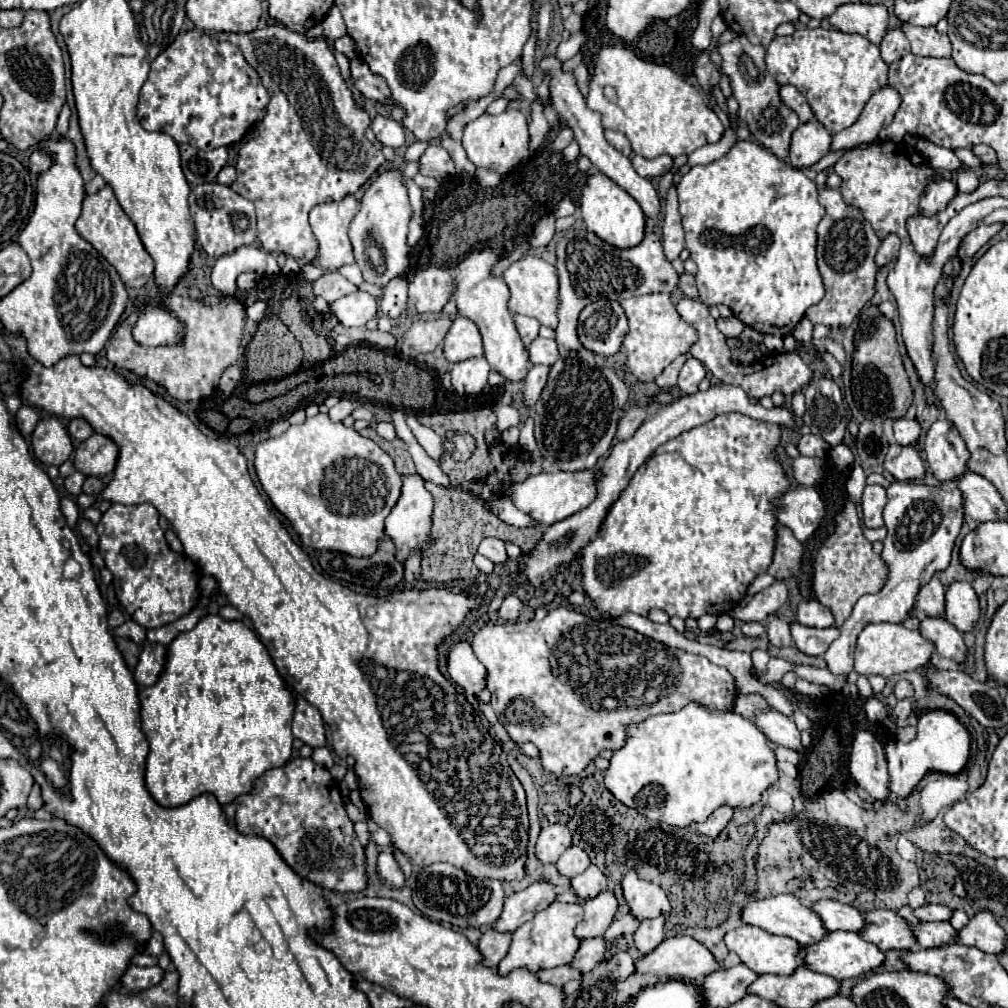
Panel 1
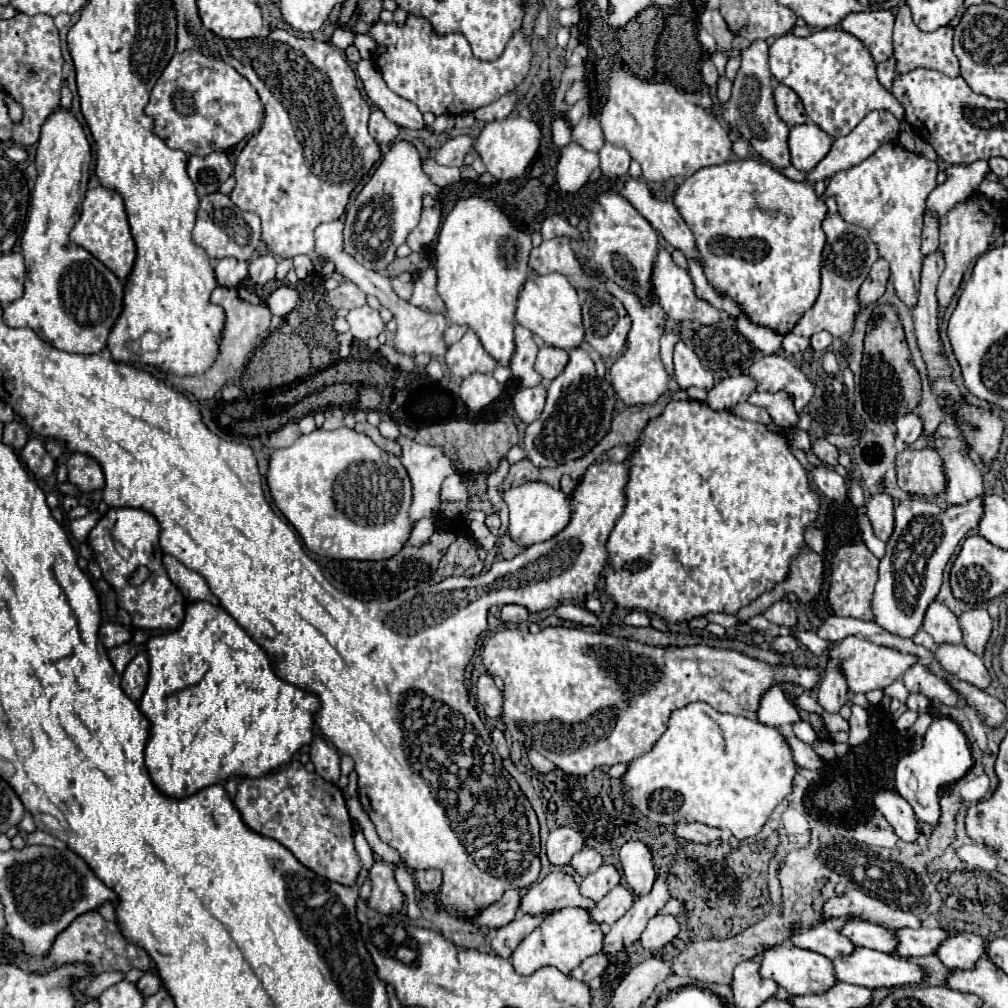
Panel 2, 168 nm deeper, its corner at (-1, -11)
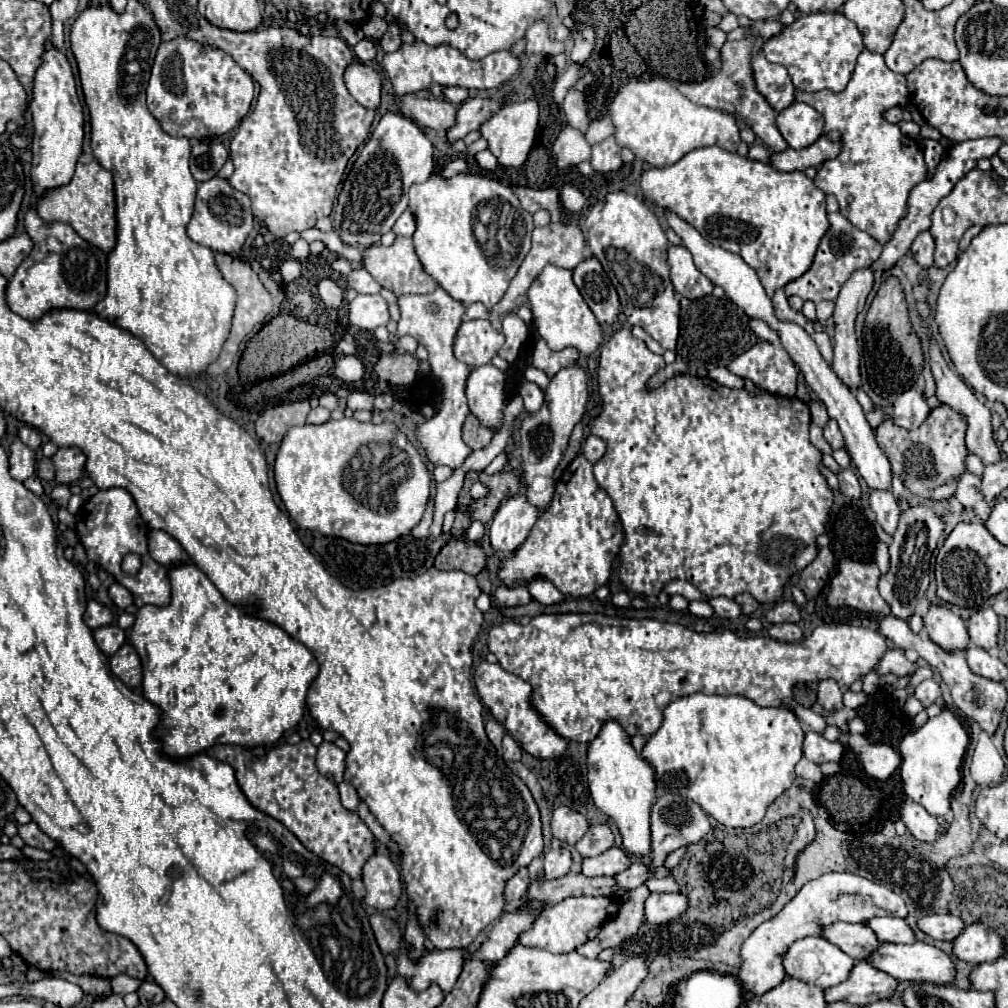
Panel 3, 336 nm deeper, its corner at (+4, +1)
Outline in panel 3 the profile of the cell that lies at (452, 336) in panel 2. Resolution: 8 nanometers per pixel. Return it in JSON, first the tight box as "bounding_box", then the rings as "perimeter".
{"bounding_box":[462,223,584,321],"perimeter":[[[548,223],[544,227],[536,227],[534,233],[532,233],[532,249],[530,253],[526,255],[526,259],[522,261],[516,277],[512,279],[504,299],[494,305],[490,311],[482,305],[482,303],[472,303],[468,309],[466,309],[466,315],[462,317],[464,321],[466,319],[500,319],[502,315],[510,313],[510,311],[516,311],[520,305],[526,305],[528,303],[528,289],[530,285],[534,283],[534,279],[538,279],[538,275],[542,273],[542,269],[546,265],[556,265],[556,267],[562,267],[562,269],[574,269],[582,259],[584,259],[584,233],[578,225],[572,225],[572,223]]]}

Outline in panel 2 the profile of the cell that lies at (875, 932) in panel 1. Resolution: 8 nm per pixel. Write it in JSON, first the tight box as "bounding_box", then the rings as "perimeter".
{"bounding_box":[893,929,949,957],"perimeter":[[[893,929],[893,935],[897,937],[897,949],[893,955],[897,957],[919,957],[919,955],[929,955],[935,953],[935,947],[949,935],[945,929]]]}

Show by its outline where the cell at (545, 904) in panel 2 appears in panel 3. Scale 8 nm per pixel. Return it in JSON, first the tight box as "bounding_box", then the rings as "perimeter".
{"bounding_box":[544,847,572,879],"perimeter":[[[558,847],[546,853],[544,857],[544,875],[546,879],[558,879],[570,871],[572,855],[566,847]]]}

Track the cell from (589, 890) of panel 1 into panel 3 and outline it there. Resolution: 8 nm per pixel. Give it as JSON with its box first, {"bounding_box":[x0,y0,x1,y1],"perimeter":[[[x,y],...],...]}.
{"bounding_box":[582,847,632,877],"perimeter":[[[612,847],[610,851],[604,851],[602,855],[584,859],[582,873],[590,875],[590,877],[600,877],[600,875],[612,877],[612,875],[622,873],[630,865],[632,865],[632,859],[628,857],[628,853],[620,847]]]}

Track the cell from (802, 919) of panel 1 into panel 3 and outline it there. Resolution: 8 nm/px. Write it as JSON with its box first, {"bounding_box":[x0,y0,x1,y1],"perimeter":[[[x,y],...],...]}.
{"bounding_box":[822,923,880,959],"perimeter":[[[834,923],[826,927],[822,937],[830,939],[830,943],[838,945],[844,953],[848,953],[852,959],[870,959],[870,955],[880,947],[880,941],[876,933],[866,925],[854,925],[854,923]]]}

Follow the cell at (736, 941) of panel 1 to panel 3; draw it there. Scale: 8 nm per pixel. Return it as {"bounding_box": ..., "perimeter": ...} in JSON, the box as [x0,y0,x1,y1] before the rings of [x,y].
{"bounding_box":[784,937,854,989],"perimeter":[[[806,937],[790,947],[784,967],[790,977],[828,989],[848,979],[854,959],[824,937]]]}

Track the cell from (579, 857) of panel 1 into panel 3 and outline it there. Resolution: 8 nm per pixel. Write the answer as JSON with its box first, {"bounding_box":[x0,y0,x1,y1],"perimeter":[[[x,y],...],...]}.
{"bounding_box":[576,825,614,857],"perimeter":[[[592,825],[586,835],[576,843],[582,857],[594,857],[614,845],[614,833],[608,825]]]}

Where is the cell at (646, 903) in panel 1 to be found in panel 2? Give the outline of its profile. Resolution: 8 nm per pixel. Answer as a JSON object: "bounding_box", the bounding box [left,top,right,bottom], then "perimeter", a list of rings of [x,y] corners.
{"bounding_box":[619,841,655,897],"perimeter":[[[629,841],[621,847],[619,853],[627,887],[633,891],[635,897],[647,895],[655,881],[655,869],[649,847],[641,841]]]}

